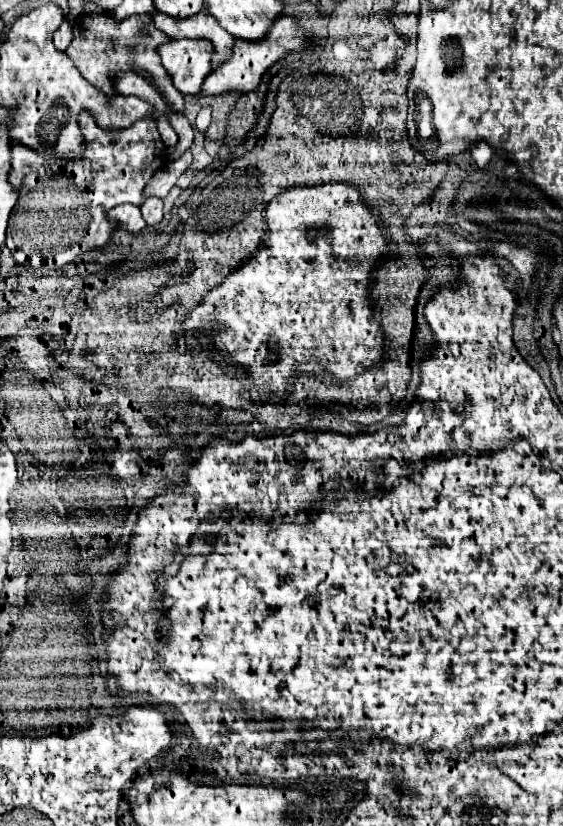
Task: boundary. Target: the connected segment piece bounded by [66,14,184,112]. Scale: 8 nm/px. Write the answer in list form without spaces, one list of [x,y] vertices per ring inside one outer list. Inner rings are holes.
[[[92,14],[92,16],[80,16],[76,22],[74,22],[74,40],[72,44],[68,46],[66,54],[74,60],[76,68],[82,72],[82,76],[94,84],[96,88],[100,88],[104,94],[108,96],[114,96],[114,88],[112,88],[112,72],[116,70],[130,70],[128,62],[134,60],[136,66],[148,70],[152,76],[154,76],[154,82],[158,84],[158,88],[166,94],[166,100],[180,112],[184,108],[184,96],[174,88],[170,76],[166,74],[166,70],[162,68],[160,64],[160,58],[158,58],[158,52],[156,48],[164,42],[168,42],[170,38],[156,30],[150,16],[130,16],[122,22],[116,22],[112,16],[108,14]],[[142,28],[150,28],[150,34],[146,36],[142,32]]]

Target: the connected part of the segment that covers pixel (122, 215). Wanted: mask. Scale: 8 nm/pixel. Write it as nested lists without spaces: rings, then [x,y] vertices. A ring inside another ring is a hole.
[[[138,206],[112,208],[112,210],[108,212],[108,218],[110,218],[112,222],[116,222],[118,228],[122,228],[122,230],[126,230],[126,232],[132,232],[132,234],[142,232],[142,230],[146,228],[146,222],[144,222],[144,218],[142,218]]]

